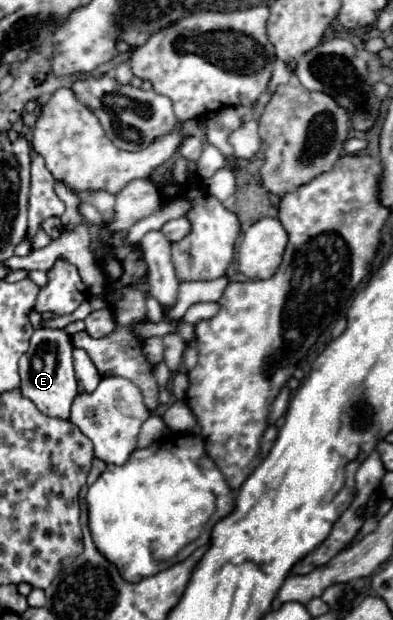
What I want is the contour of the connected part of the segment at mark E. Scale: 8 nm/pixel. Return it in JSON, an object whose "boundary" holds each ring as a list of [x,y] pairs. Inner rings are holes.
{"boundary":[[[36,329],[30,337],[30,349],[20,357],[20,379],[22,393],[28,397],[44,415],[68,419],[72,397],[76,397],[76,377],[72,369],[72,341],[62,329]]]}

